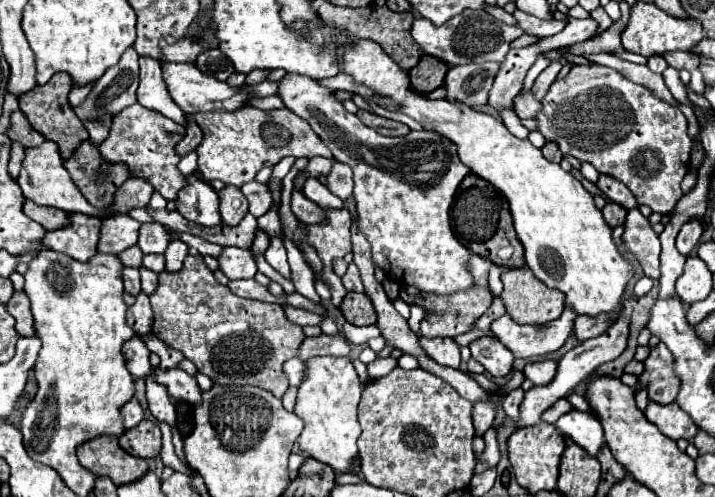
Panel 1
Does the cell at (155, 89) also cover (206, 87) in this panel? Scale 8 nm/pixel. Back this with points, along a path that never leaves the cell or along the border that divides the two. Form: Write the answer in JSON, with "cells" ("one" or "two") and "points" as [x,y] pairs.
{"cells":"two","points":[[161,62],[162,78],[166,83],[166,88],[172,100],[187,115]]}

